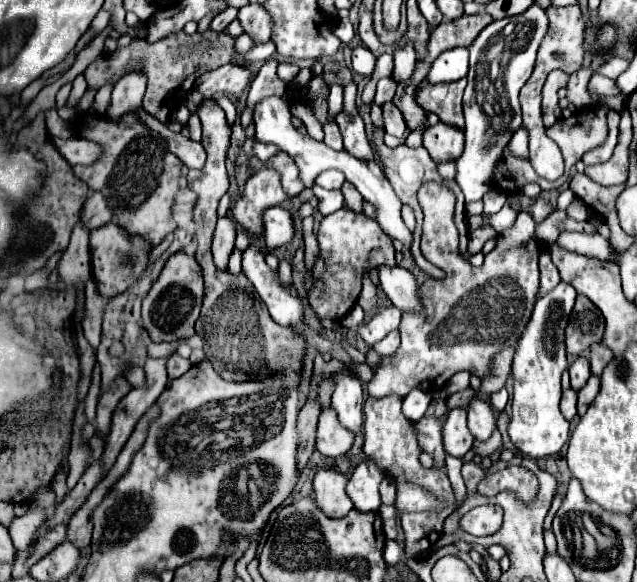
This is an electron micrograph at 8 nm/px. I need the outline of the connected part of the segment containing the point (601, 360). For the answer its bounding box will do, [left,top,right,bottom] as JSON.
[590,343,614,375]

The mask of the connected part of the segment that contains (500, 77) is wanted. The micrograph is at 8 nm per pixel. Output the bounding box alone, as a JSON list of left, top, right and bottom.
[456,3,548,201]

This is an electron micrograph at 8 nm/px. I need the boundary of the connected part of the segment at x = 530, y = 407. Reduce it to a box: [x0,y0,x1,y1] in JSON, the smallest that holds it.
[508,281,576,459]

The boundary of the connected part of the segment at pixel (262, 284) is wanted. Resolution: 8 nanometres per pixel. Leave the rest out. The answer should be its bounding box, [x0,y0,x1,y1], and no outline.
[242,243,304,327]

